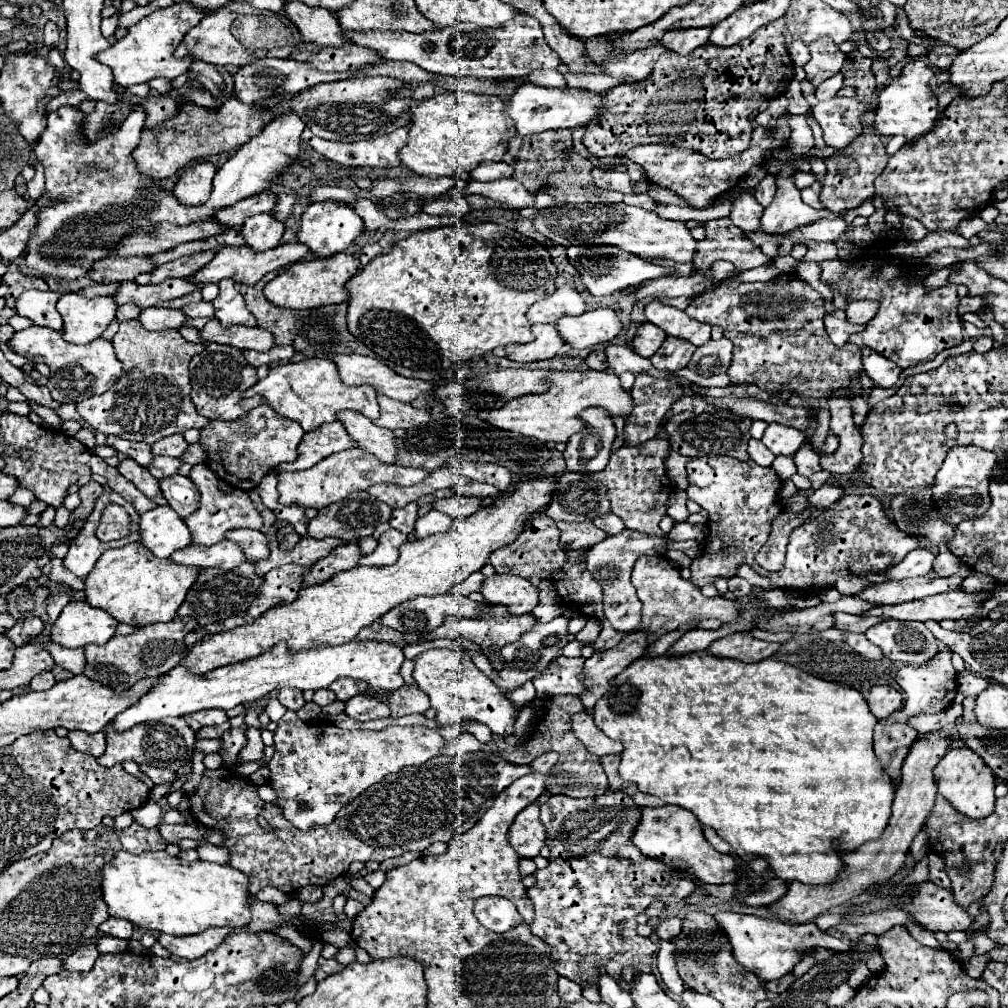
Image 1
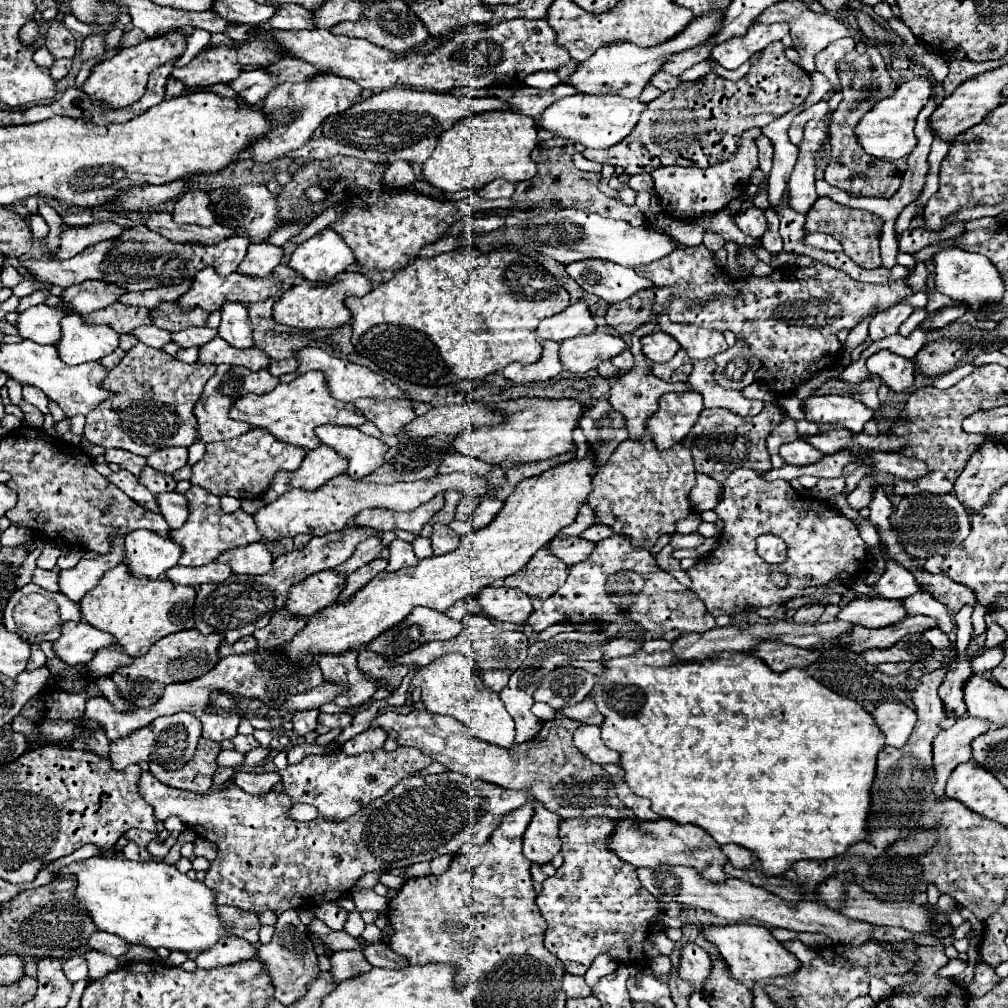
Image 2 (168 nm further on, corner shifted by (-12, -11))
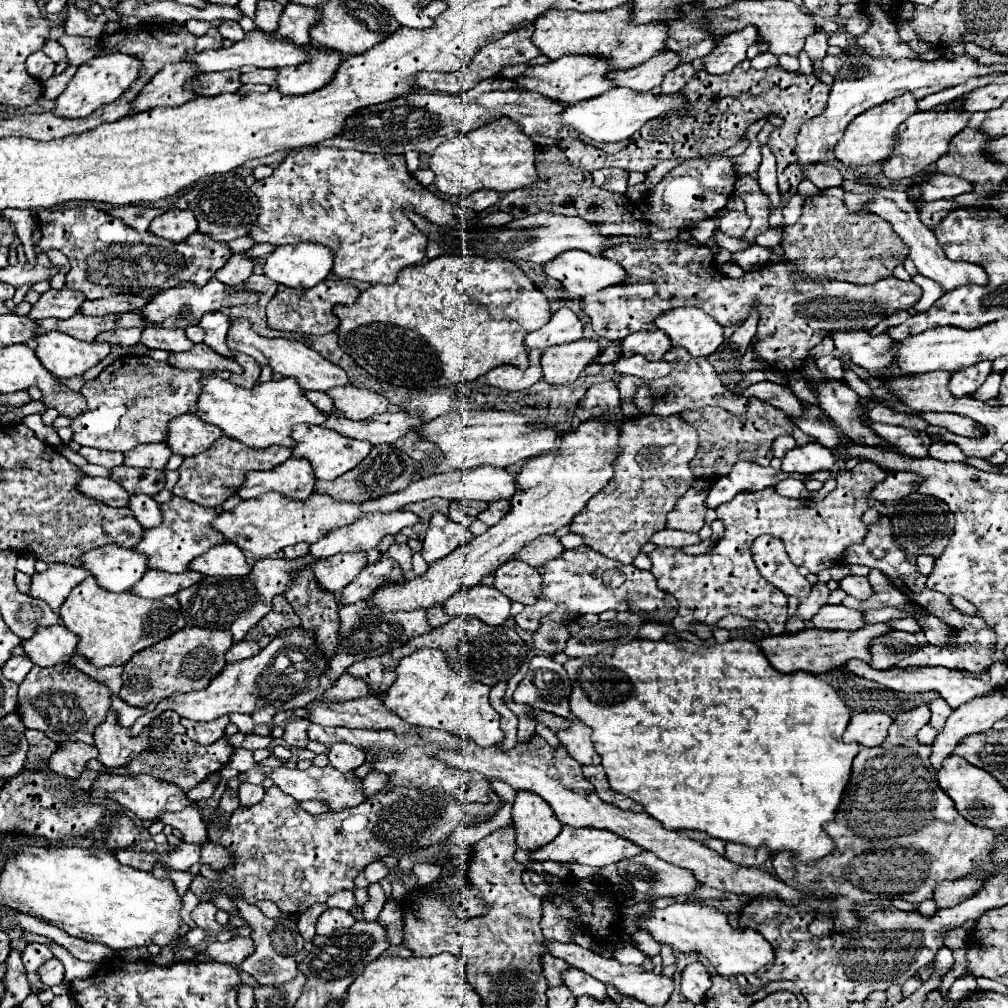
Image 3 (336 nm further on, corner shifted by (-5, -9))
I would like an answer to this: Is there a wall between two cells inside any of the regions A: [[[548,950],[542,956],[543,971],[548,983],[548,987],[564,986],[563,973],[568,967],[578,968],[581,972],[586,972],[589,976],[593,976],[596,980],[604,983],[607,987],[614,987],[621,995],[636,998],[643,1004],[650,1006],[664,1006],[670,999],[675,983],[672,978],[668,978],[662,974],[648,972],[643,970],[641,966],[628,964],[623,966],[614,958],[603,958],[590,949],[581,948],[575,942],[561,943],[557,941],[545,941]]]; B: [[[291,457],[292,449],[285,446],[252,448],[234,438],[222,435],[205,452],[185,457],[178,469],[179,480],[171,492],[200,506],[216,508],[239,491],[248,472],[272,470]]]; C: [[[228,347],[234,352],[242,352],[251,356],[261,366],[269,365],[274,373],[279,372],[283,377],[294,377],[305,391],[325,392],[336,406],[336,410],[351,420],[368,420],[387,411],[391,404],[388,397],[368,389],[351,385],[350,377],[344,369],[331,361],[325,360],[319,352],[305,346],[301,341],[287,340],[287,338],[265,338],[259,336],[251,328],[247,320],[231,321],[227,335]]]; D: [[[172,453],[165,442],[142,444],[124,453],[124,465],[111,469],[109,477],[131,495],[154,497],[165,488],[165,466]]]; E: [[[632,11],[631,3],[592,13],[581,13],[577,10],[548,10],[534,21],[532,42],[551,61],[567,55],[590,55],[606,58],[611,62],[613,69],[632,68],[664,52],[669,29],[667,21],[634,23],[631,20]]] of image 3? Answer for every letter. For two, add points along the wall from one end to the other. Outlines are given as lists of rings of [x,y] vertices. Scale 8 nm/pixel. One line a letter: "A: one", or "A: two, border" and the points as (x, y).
A: two, border (547, 953), (563, 959), (569, 966)
B: one
C: two, border (350, 385), (332, 387), (325, 392)
D: two, border (124, 465), (144, 468), (164, 471)
E: one

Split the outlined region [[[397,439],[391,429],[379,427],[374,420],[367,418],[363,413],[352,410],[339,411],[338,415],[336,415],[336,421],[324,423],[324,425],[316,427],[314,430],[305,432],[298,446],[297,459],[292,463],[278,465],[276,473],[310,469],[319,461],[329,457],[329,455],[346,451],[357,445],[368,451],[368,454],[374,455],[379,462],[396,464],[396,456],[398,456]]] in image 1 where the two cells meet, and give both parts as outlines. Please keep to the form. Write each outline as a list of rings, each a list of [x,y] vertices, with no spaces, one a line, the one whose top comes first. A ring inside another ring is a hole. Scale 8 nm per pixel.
[[[352,410],[339,411],[336,420],[343,423],[347,434],[368,454],[374,455],[379,462],[396,464],[398,438],[391,429],[381,428],[363,413]]]
[[[339,420],[324,423],[305,432],[298,446],[298,457],[292,463],[282,463],[276,473],[310,469],[329,455],[357,446]]]

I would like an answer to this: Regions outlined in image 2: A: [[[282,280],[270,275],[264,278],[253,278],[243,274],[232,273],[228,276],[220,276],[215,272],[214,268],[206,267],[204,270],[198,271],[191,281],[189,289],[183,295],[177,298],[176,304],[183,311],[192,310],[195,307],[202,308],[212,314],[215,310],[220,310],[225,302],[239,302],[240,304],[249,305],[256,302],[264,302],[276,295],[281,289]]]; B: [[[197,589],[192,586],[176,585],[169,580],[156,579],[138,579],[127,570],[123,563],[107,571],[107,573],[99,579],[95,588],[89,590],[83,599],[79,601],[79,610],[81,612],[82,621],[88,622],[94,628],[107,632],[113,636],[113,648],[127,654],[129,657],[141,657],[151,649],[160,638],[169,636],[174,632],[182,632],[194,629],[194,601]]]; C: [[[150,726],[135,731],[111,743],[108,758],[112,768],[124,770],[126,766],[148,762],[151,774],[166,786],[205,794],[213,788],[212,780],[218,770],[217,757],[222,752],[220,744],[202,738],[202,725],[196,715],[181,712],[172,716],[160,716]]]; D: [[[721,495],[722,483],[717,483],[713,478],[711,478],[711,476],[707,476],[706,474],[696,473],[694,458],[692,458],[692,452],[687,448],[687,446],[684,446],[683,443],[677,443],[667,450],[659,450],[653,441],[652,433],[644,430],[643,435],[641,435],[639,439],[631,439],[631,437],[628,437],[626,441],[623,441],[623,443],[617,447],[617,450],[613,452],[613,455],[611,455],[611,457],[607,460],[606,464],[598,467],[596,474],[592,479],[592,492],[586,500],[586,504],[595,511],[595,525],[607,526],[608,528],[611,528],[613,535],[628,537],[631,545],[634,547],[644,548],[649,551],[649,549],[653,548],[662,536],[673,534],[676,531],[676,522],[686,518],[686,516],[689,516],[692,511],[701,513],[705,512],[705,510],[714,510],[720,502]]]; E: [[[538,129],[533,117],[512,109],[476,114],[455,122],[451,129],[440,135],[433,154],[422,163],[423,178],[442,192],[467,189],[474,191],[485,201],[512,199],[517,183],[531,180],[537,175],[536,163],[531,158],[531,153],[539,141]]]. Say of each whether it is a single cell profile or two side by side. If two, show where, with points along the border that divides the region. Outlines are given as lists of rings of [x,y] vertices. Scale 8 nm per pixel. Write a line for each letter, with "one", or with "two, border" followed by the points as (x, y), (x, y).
A: one
B: one
C: two, border (201, 738), (197, 741), (192, 755), (176, 768), (168, 768), (155, 761), (148, 762)
D: two, border (696, 473), (695, 484), (688, 496), (692, 510)
E: two, border (515, 185), (499, 177), (492, 179), (475, 192)

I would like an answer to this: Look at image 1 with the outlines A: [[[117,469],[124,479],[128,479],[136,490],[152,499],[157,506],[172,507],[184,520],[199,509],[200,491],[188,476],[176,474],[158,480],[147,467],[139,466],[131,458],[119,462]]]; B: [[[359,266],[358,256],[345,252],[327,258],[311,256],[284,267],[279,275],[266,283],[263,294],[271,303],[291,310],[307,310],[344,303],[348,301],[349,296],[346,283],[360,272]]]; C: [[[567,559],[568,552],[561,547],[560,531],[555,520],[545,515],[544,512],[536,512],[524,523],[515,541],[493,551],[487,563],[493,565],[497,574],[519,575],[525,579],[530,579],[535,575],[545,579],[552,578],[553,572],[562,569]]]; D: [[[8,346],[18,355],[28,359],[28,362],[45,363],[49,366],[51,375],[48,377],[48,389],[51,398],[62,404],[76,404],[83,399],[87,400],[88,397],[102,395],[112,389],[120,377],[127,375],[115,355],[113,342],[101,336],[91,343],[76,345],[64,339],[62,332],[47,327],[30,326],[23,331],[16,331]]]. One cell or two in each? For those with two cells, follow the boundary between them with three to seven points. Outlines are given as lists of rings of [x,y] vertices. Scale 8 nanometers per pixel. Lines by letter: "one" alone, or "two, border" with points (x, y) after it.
A: two, border (160, 480), (159, 489), (168, 504)
B: one
C: one
D: one

